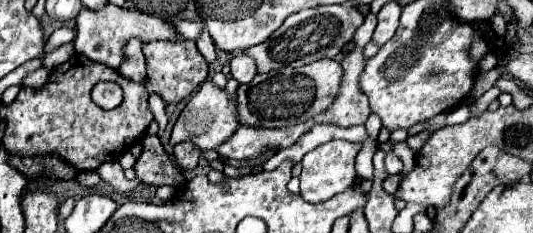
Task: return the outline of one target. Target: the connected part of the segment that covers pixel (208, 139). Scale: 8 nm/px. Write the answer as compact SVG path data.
M206 80L188 100L186 108L182 110L178 122L174 124L172 130L172 138L170 144L178 144L178 142L188 142L192 140L200 150L210 150L216 148L218 144L222 144L224 140L228 140L228 136L232 136L232 132L238 128L238 116L236 116L236 108L232 104L232 100L228 98L228 94L224 90L220 90L212 80Z

